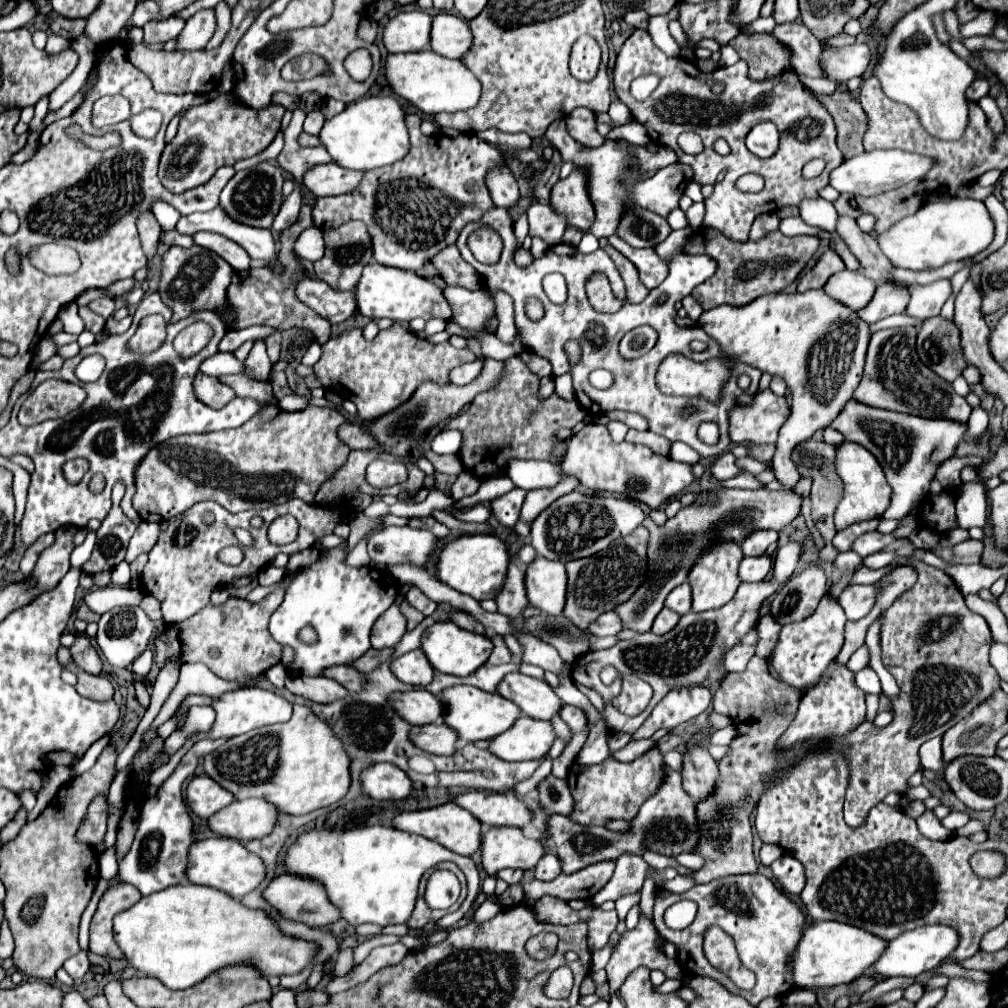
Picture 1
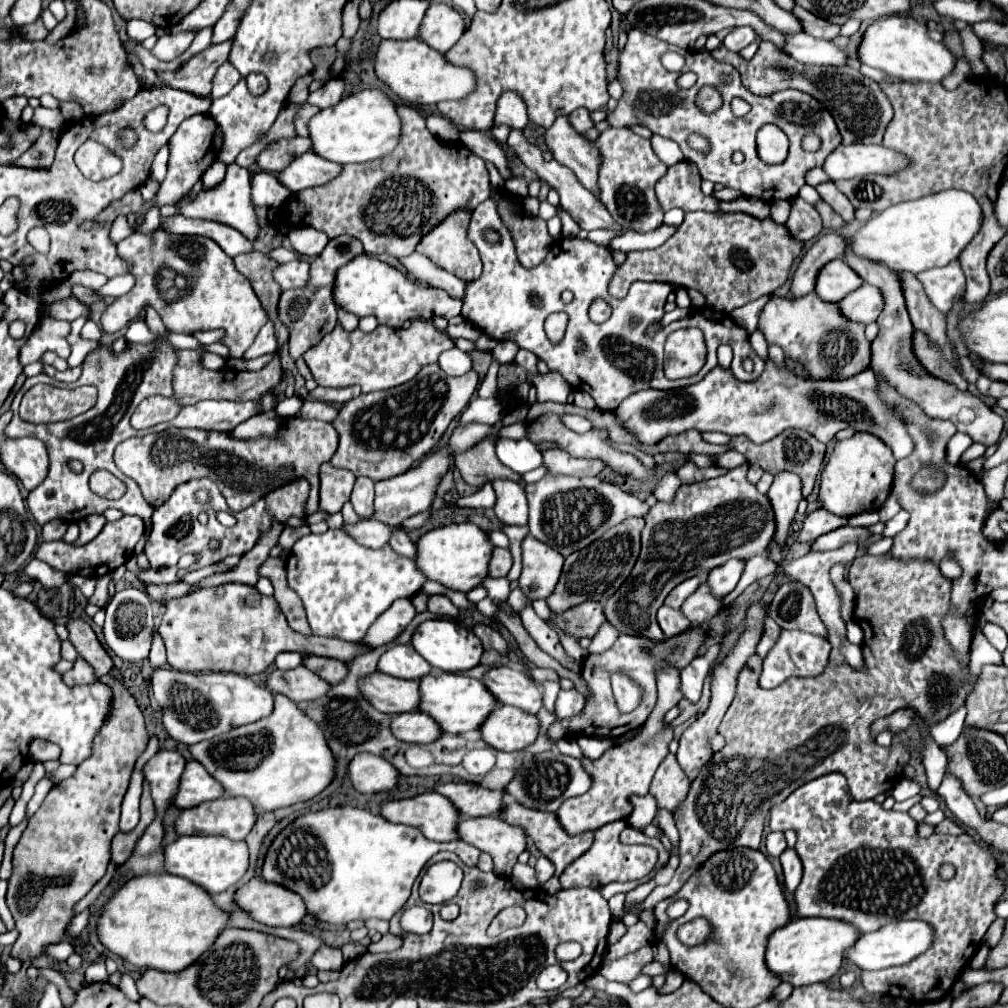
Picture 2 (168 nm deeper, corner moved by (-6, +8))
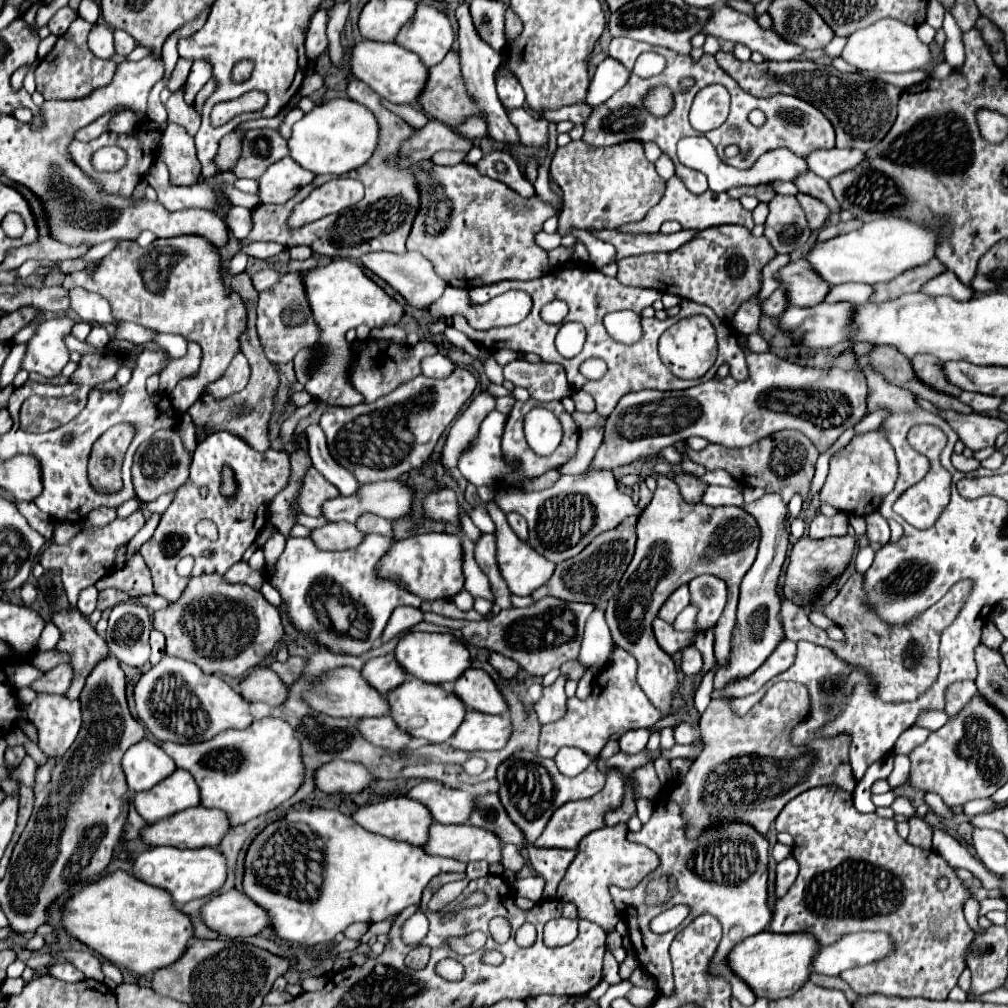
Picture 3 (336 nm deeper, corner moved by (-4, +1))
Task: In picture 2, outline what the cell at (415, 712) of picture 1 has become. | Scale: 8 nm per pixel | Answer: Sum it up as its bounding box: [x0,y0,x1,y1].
[358,672,418,714]

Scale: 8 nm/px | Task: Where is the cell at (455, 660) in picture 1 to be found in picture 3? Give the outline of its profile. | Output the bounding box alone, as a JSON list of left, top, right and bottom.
[394,633,470,683]

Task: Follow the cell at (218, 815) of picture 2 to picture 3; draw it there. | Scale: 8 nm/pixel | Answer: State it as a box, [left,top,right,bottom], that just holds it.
[142,807,230,849]

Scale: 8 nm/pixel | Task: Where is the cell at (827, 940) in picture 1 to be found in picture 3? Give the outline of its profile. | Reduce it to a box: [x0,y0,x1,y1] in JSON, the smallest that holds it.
[728,931,820,999]

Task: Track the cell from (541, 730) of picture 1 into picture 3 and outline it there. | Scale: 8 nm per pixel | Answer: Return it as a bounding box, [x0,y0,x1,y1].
[452,711,510,751]

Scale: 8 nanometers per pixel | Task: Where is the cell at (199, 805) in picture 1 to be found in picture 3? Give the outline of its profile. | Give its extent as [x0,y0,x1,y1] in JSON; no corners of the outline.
[134,769,200,823]

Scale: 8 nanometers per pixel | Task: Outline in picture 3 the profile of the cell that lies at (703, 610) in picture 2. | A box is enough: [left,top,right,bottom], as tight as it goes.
[674,603,698,631]

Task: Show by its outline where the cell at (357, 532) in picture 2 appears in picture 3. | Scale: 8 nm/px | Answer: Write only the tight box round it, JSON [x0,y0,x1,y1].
[310,523,364,551]

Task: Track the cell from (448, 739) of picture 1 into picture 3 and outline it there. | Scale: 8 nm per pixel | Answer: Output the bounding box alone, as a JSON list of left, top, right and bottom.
[358,715,412,751]

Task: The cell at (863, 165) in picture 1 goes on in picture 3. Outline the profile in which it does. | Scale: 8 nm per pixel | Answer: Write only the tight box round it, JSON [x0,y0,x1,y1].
[806,149,866,179]

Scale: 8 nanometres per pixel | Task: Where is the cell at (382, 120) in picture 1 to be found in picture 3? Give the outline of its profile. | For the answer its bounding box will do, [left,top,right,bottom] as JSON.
[288,99,380,175]

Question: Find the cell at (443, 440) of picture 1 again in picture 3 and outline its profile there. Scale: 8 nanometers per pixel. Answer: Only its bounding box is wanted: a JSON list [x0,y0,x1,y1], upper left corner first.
[458,411,514,485]

